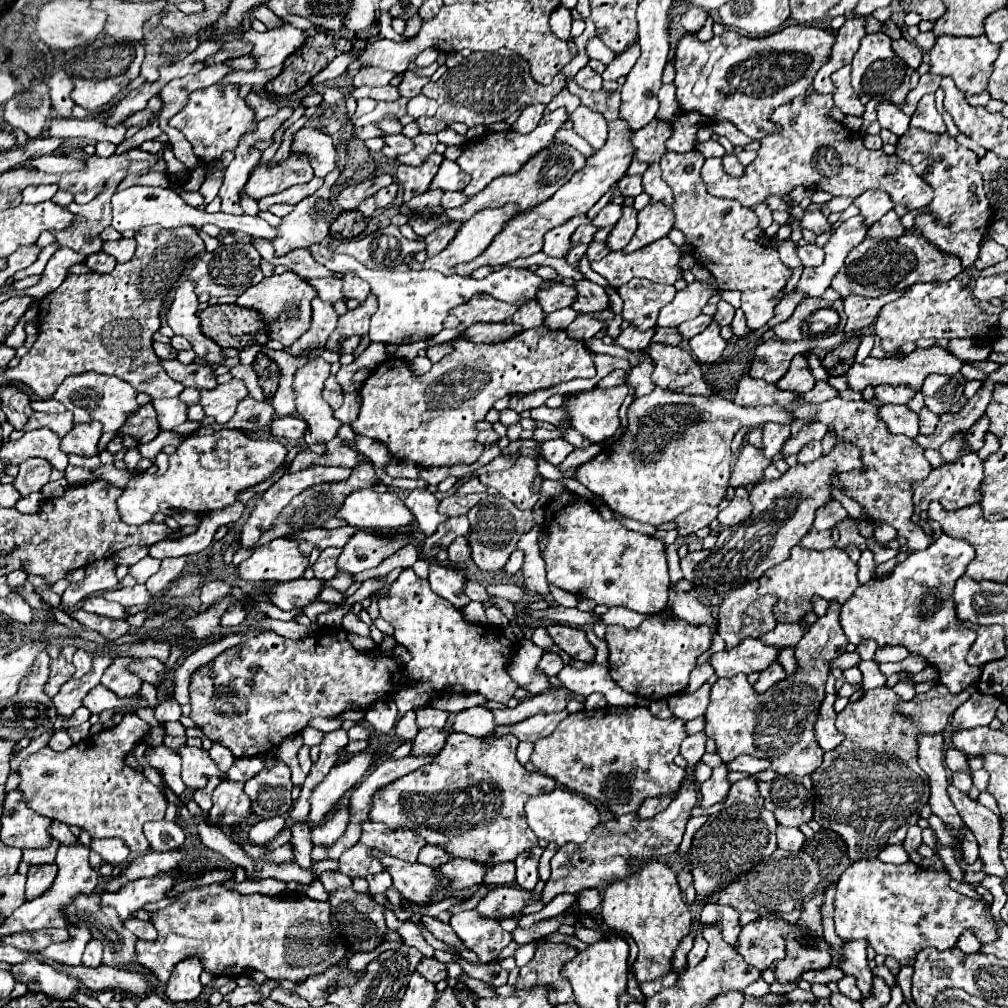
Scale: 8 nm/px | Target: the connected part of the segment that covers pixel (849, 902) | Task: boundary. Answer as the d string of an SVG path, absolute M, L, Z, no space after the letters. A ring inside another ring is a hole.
M858 860L850 864L836 884L834 898L834 926L836 934L848 940L866 940L878 954L894 956L902 966L912 966L914 956L924 948L948 950L954 948L964 930L974 930L982 944L996 940L996 920L990 912L990 904L984 900L968 898L954 892L950 886L950 874L946 870L926 870L912 862L906 864L886 864L876 860Z

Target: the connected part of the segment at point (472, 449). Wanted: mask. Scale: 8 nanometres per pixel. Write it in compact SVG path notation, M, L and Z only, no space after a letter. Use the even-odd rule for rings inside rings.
M546 326L524 330L512 336L506 342L496 344L476 344L466 338L450 340L452 352L446 354L432 370L420 378L416 378L404 360L390 358L378 366L378 370L364 382L360 416L350 424L356 436L368 436L388 446L390 454L400 460L410 460L418 466L454 466L454 464L472 464L482 454L482 444L476 444L476 428L474 424L484 420L492 404L502 396L514 394L530 394L542 388L556 386L560 382L568 382L572 378L592 378L596 376L596 368L592 362L592 352L584 346L584 342L576 342L568 338L564 330L550 330Z

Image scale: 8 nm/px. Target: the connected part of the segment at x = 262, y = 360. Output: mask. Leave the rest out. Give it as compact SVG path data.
M258 352L252 362L252 368L258 374L258 384L264 390L266 398L272 398L278 388L278 382L280 382L280 372L278 372L276 364L264 352Z

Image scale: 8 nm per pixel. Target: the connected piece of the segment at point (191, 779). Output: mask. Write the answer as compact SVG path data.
M182 746L176 750L176 754L182 758L182 780L188 788L192 790L204 788L210 776L220 776L210 754L204 752L202 748Z

